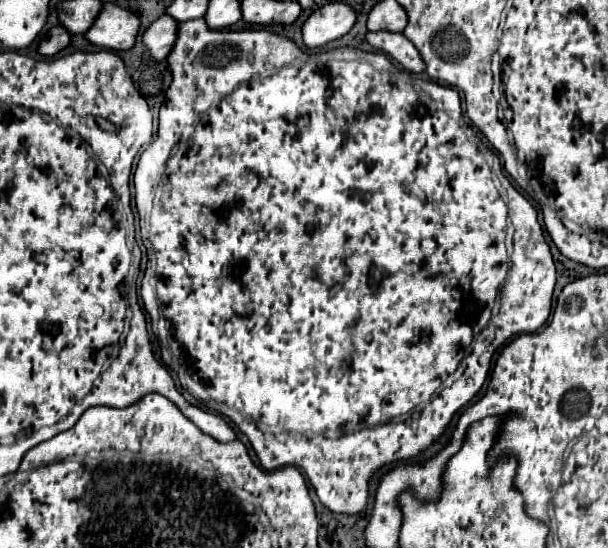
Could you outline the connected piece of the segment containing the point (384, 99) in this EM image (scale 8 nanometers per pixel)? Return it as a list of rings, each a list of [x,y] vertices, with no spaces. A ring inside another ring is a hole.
[[[193,19],[179,25],[179,37],[167,61],[173,81],[159,111],[157,139],[143,151],[135,169],[139,217],[147,213],[147,199],[155,199],[147,221],[147,239],[155,255],[155,279],[153,285],[143,285],[141,289],[153,325],[157,325],[159,315],[165,317],[171,333],[169,347],[173,359],[185,365],[183,369],[187,369],[187,373],[199,377],[213,401],[209,405],[227,415],[247,435],[263,469],[297,467],[307,475],[319,501],[327,509],[345,515],[363,513],[369,499],[369,479],[381,467],[415,459],[421,451],[439,441],[453,415],[485,385],[495,351],[517,335],[535,333],[547,321],[555,289],[555,263],[537,221],[537,211],[508,182],[499,156],[475,137],[479,134],[470,128],[461,111],[459,93],[431,79],[413,79],[382,52],[343,47],[309,55],[291,39],[267,29],[215,31],[209,29],[203,19]],[[510,225],[514,229],[513,255],[508,255],[505,243]],[[500,291],[501,309],[491,317],[493,305],[500,301]],[[459,367],[463,367],[463,375],[445,387],[449,375]]]

